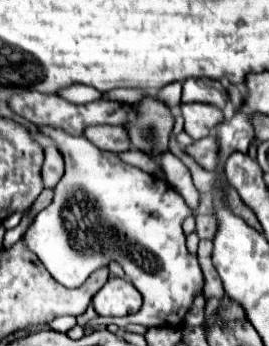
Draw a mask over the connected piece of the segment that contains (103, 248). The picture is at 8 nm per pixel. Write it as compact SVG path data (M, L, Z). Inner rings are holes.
M39 127L39 131L45 137L49 137L61 151L65 159L65 173L55 187L51 205L45 207L35 217L35 221L23 235L25 247L29 247L29 251L33 251L39 257L39 261L47 267L51 277L65 287L81 287L83 279L89 279L93 271L107 267L111 261L115 261L123 267L125 277L143 295L143 307L135 315L105 317L103 322L102 317L98 316L83 326L83 329L100 324L125 327L131 323L139 323L145 327L159 327L159 325L181 327L183 317L193 301L193 293L203 287L203 275L201 275L197 257L189 255L185 247L185 235L181 229L185 217L193 215L185 199L169 183L165 183L165 179L159 179L133 165L119 161L113 153L97 149L83 135L69 135L67 131L57 129L57 127Z

